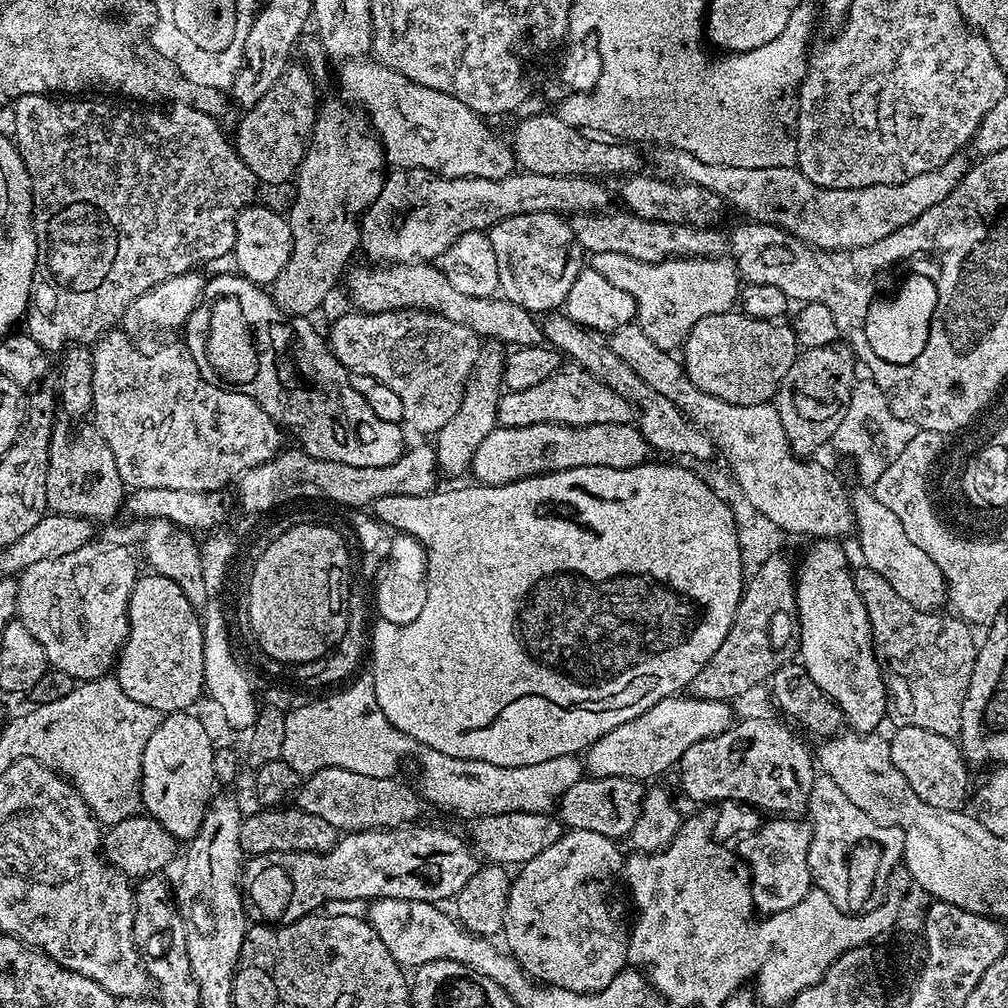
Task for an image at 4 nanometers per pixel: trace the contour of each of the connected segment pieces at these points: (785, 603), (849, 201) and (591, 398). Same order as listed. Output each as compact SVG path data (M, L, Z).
M775 554L767 558L756 573L747 577L744 592L741 593L740 601L738 602L738 610L734 614L732 625L722 642L722 646L718 646L718 650L714 650L714 658L710 658L710 662L706 662L702 666L702 670L698 670L698 675L696 675L690 685L691 695L695 696L697 700L736 702L739 696L746 695L751 688L758 687L763 680L765 683L771 677L772 671L780 667L782 663L780 647L787 642L788 631L791 628L793 631L793 613L796 610L794 564L793 561L791 564L782 555Z
M657 147L655 151L653 162L673 172L668 173L673 177L712 190L749 221L783 228L802 242L811 244L813 248L823 248L826 252L849 252L851 248L870 246L870 242L878 242L886 238L886 234L902 230L902 226L914 222L914 218L926 214L930 206L938 206L938 202L942 202L942 198L946 198L958 182L962 182L970 167L970 160L964 154L957 154L946 158L942 166L926 170L926 174L918 174L906 182L861 188L823 188L810 182L810 178L806 178L806 174L802 174L796 166L746 169L711 165L699 161L685 150L670 147Z
M572 366L569 372L561 370L542 378L526 390L505 391L498 402L496 422L502 428L538 426L539 424L570 424L577 428L587 424L629 423L629 402L615 393L610 386L596 380L580 367Z

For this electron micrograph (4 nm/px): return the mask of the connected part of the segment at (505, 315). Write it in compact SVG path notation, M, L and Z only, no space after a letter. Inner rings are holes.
M432 262L378 266L378 274L364 274L364 284L356 284L356 294L346 294L353 309L361 312L396 312L399 308L418 308L437 312L458 322L481 338L500 341L505 346L525 348L541 343L541 325L533 313L503 298L474 298L462 294Z

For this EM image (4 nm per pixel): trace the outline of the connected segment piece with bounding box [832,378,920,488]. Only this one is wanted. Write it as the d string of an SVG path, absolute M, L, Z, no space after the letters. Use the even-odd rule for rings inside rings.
M864 378L853 388L847 412L835 431L832 446L856 462L859 483L870 488L886 472L887 464L902 454L905 443L917 439L919 434L916 424L898 419L893 414L881 388L870 378Z

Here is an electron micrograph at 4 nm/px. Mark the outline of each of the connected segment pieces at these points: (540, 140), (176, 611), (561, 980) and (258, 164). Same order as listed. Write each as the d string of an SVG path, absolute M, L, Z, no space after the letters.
M528 116L516 124L510 147L515 160L523 171L551 176L620 176L627 178L639 173L640 156L626 142L613 142L608 138L593 138L581 129L562 122L559 116Z
M147 575L137 579L128 603L130 631L114 665L114 675L124 693L134 698L134 702L142 702L142 706L154 706L154 710L165 714L183 712L191 709L191 704L205 691L201 613L189 602L186 594L182 594L182 586L178 586L178 582L170 582L170 578L165 576Z
M574 828L565 831L564 835L558 838L558 842L554 842L554 846L549 846L546 850L542 850L542 854L538 854L538 858L526 862L519 869L520 877L517 880L515 877L514 883L508 889L502 940L505 940L503 943L506 945L507 951L524 967L524 971L533 980L554 988L570 990L571 992L597 992L606 986L610 986L610 982L614 982L614 978L619 972L625 971L628 964L628 938L625 929L620 929L619 922L612 917L612 908L608 905L608 895L612 892L612 879L615 876L617 879L618 873L622 868L620 846L617 841L610 839L608 836L594 834L594 830L578 830Z
M288 65L262 100L243 115L240 129L234 135L234 147L241 162L264 184L291 181L302 162L318 115L316 90L309 74L300 66Z

